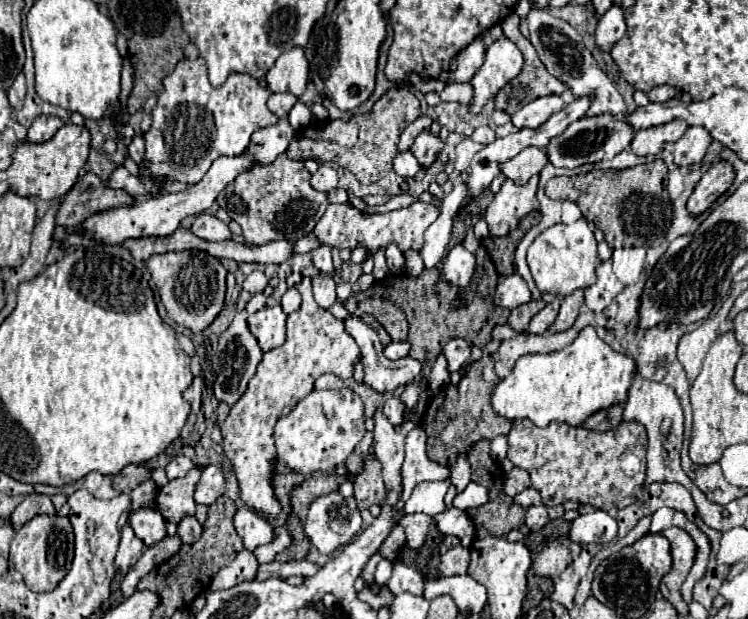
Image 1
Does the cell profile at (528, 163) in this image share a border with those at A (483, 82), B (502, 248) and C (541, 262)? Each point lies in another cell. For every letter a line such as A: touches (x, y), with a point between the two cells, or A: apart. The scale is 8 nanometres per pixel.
A: apart
B: apart
C: apart

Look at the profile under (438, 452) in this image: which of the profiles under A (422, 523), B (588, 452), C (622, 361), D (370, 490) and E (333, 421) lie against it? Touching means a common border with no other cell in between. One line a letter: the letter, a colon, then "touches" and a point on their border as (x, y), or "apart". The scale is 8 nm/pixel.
A: apart
B: touches (510, 428)
C: touches (495, 410)
D: apart
E: apart

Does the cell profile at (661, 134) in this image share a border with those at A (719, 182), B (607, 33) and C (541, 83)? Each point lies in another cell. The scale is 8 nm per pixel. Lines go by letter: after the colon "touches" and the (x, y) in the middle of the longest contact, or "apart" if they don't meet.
A: apart
B: apart
C: apart

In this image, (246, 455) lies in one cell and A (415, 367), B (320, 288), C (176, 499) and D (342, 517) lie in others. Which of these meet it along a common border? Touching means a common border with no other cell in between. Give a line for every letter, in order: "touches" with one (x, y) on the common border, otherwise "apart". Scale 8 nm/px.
A: touches (353, 340)
B: touches (314, 298)
C: apart
D: apart

